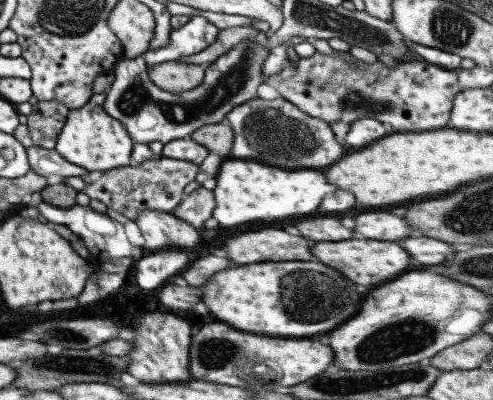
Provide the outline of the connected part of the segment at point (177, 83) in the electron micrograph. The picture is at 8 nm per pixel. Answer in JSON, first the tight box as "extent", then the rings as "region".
{"extent":[145,60,205,93],"region":[[[171,60],[160,64],[145,64],[150,80],[168,92],[182,93],[199,87],[205,77],[205,65]]]}

